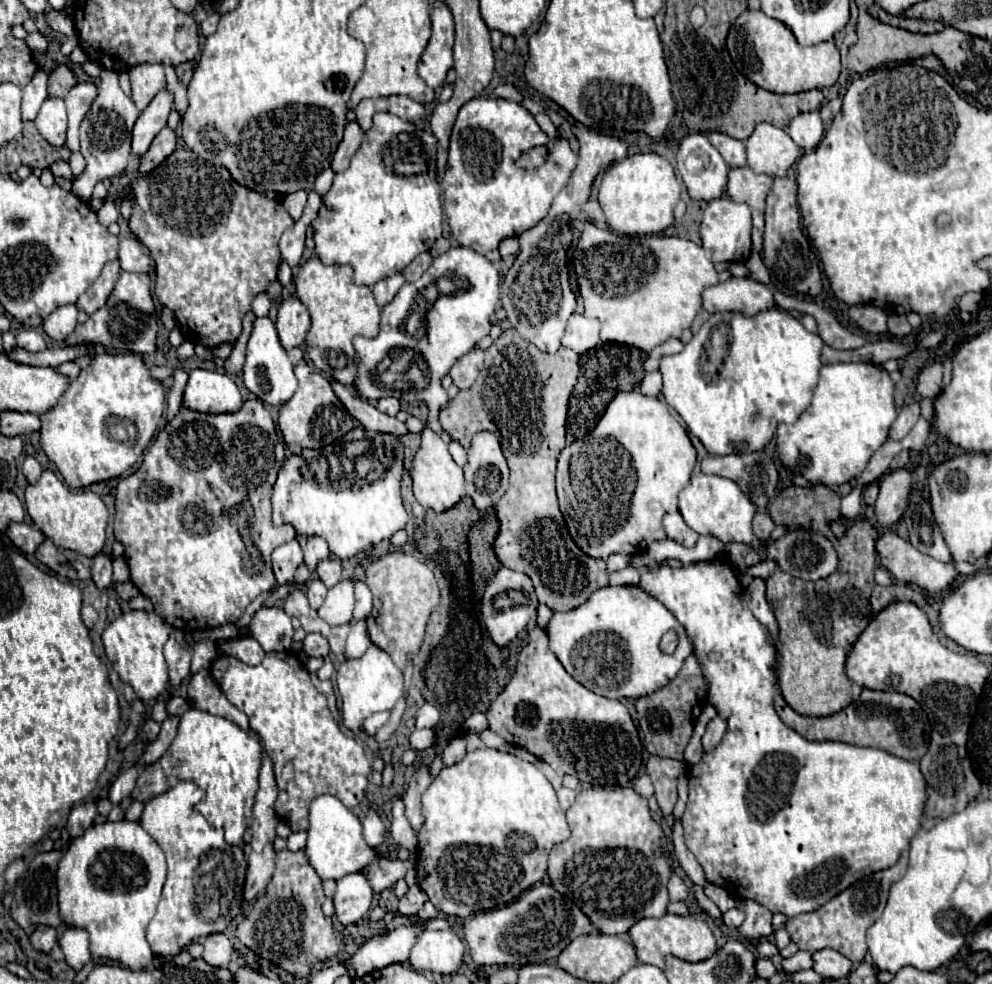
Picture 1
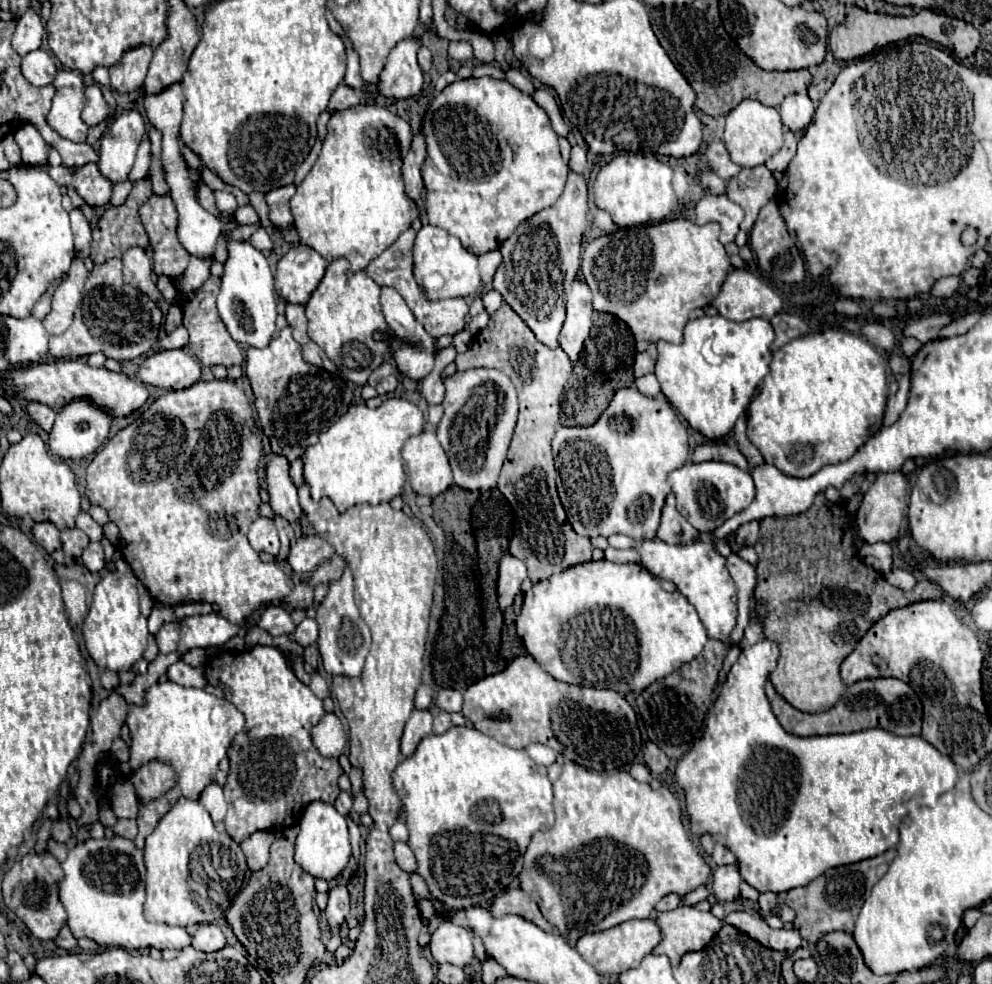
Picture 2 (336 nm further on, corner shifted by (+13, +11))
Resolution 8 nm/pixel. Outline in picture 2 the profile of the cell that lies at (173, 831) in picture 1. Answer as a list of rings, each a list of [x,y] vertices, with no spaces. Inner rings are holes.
[[[180,798],[170,812],[160,820],[156,830],[146,838],[144,860],[146,860],[146,902],[144,916],[148,922],[164,922],[170,926],[192,926],[200,922],[212,922],[218,916],[224,916],[224,908],[230,906],[234,894],[242,888],[246,860],[240,850],[230,850],[232,838],[220,834],[208,814],[208,810],[190,798]]]

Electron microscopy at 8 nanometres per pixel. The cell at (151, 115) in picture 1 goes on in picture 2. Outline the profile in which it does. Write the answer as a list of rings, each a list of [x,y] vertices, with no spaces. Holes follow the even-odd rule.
[[[126,110],[116,116],[108,126],[108,132],[100,138],[100,172],[112,182],[126,180],[144,134],[146,126],[138,110]]]

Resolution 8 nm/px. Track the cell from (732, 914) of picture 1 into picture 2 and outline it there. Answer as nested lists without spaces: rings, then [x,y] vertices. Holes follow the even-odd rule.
[[[718,866],[712,874],[712,894],[718,902],[734,902],[738,898],[738,884],[742,882],[736,866]]]

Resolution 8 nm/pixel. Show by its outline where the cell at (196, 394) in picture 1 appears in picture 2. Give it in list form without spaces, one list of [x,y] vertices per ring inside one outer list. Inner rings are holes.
[[[164,350],[146,358],[138,370],[138,378],[144,384],[184,390],[196,384],[202,376],[202,368],[194,356],[186,350]]]

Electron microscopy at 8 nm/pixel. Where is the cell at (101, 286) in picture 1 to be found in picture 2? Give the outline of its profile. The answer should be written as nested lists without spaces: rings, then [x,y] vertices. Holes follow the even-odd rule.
[[[144,178],[144,180],[138,180],[132,188],[132,192],[128,194],[126,202],[120,206],[120,208],[108,208],[104,212],[104,216],[100,218],[100,222],[96,224],[96,228],[92,230],[92,262],[94,264],[100,264],[100,262],[106,262],[110,258],[122,258],[122,234],[124,234],[124,250],[128,250],[130,246],[142,246],[142,248],[148,248],[148,236],[146,236],[146,230],[142,228],[140,224],[140,218],[138,218],[138,208],[144,204],[144,200],[148,200],[148,196],[152,194],[152,186],[150,186],[150,180]]]

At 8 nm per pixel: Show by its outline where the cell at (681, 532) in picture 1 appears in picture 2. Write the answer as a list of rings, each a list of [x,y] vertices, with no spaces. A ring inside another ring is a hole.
[[[670,494],[662,508],[662,522],[658,528],[658,538],[668,544],[688,544],[698,536],[698,530],[676,510],[676,500]]]

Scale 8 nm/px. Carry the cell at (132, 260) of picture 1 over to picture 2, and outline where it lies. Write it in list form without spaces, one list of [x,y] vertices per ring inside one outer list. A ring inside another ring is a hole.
[[[132,246],[124,252],[122,256],[124,262],[124,280],[132,286],[136,286],[140,292],[148,294],[150,299],[158,300],[160,292],[156,290],[154,284],[154,274],[152,274],[152,262],[148,260],[144,248]]]

